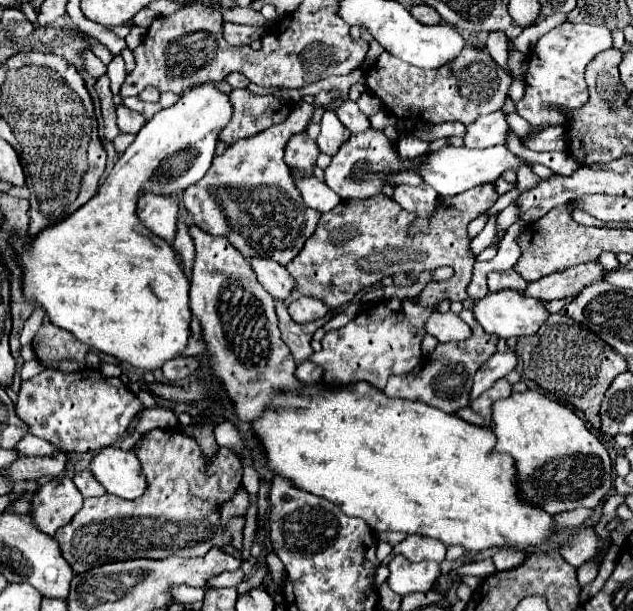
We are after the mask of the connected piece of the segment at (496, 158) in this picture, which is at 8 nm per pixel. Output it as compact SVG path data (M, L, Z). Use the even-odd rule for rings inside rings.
M449 146L449 148L441 148L441 150L429 154L427 164L423 164L423 168L417 168L417 174L423 178L425 184L431 184L445 198L445 196L457 196L479 184L495 182L505 170L509 170L509 168L519 170L521 166L529 166L529 164L505 146L491 146L485 150Z

